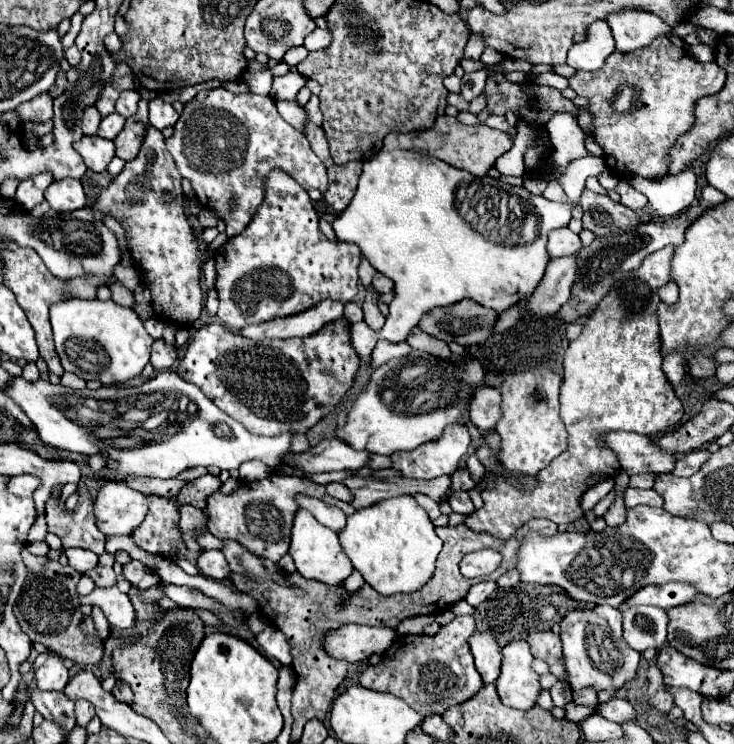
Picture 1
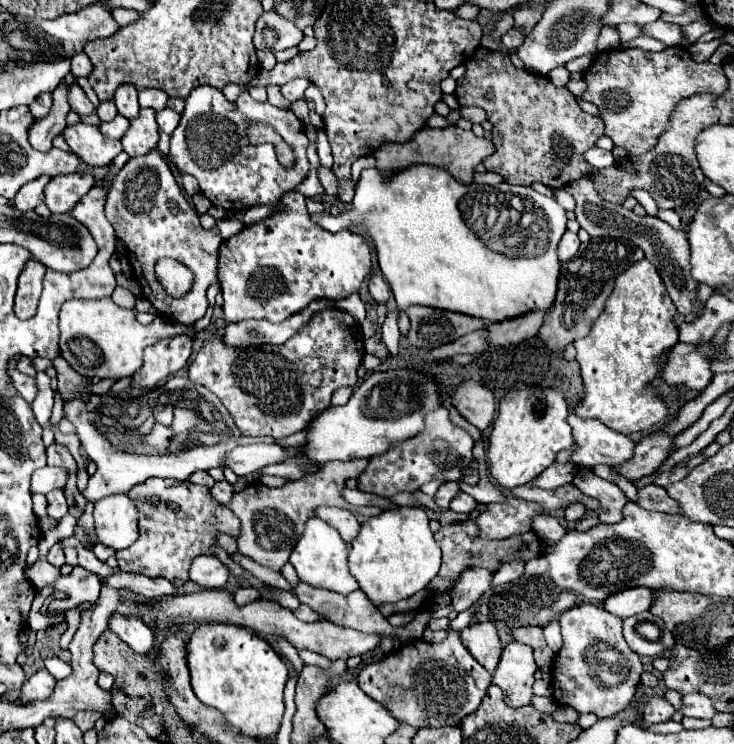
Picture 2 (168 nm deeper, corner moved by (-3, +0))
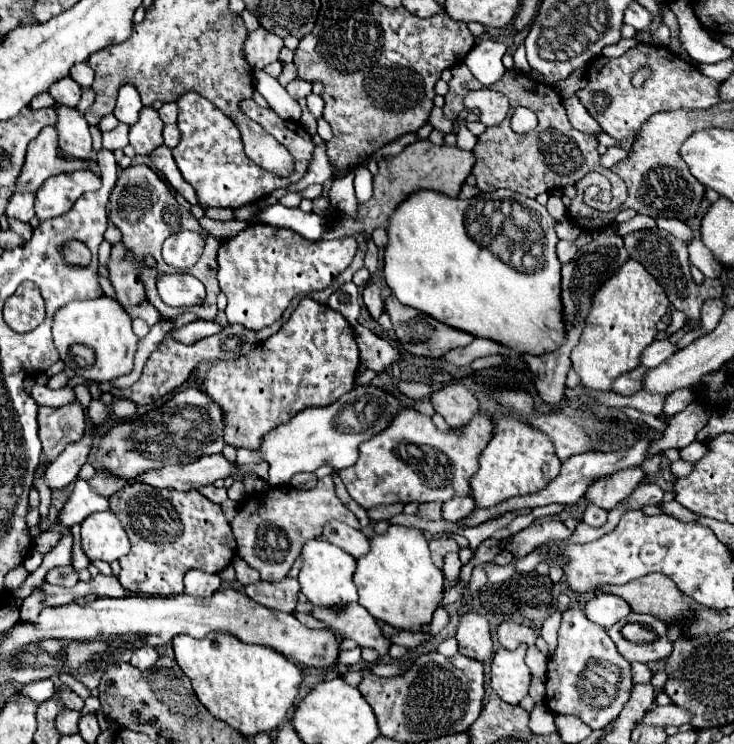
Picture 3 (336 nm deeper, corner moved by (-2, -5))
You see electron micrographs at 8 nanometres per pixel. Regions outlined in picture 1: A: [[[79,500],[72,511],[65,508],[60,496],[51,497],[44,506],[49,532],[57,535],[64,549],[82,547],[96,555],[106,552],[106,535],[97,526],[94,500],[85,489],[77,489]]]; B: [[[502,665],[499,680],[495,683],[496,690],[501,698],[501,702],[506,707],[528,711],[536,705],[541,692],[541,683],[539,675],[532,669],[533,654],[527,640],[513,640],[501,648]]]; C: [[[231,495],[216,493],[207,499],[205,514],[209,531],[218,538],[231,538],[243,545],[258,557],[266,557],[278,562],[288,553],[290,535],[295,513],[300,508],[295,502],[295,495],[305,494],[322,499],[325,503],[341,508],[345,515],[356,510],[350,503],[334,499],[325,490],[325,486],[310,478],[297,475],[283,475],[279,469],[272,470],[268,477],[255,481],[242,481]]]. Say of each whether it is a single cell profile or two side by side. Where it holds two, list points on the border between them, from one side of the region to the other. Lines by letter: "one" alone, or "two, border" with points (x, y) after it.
A: one
B: one
C: one

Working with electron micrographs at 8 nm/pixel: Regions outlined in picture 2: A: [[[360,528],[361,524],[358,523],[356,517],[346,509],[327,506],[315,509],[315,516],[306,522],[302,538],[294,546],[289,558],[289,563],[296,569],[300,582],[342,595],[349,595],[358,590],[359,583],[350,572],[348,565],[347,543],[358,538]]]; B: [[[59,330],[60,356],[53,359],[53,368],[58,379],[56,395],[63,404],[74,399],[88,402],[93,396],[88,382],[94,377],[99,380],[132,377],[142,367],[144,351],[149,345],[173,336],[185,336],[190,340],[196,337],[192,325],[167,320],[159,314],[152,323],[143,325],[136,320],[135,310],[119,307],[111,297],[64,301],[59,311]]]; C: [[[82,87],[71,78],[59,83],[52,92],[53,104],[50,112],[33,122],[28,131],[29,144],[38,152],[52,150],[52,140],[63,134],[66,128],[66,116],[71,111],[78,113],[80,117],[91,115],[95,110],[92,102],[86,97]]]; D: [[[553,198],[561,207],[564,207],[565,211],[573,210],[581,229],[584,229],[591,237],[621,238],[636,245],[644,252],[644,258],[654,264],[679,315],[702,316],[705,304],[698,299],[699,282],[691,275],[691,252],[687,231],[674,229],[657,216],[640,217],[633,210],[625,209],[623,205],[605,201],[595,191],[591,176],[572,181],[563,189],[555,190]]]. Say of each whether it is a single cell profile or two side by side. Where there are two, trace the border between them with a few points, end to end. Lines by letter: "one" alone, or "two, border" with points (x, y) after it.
A: two, border (315, 516), (317, 515), (334, 528), (346, 543)
B: two, border (60, 356), (77, 372), (85, 375), (90, 380)
C: two, border (64, 80), (67, 86), (66, 98), (71, 109)
D: two, border (565, 188), (574, 199), (573, 210)

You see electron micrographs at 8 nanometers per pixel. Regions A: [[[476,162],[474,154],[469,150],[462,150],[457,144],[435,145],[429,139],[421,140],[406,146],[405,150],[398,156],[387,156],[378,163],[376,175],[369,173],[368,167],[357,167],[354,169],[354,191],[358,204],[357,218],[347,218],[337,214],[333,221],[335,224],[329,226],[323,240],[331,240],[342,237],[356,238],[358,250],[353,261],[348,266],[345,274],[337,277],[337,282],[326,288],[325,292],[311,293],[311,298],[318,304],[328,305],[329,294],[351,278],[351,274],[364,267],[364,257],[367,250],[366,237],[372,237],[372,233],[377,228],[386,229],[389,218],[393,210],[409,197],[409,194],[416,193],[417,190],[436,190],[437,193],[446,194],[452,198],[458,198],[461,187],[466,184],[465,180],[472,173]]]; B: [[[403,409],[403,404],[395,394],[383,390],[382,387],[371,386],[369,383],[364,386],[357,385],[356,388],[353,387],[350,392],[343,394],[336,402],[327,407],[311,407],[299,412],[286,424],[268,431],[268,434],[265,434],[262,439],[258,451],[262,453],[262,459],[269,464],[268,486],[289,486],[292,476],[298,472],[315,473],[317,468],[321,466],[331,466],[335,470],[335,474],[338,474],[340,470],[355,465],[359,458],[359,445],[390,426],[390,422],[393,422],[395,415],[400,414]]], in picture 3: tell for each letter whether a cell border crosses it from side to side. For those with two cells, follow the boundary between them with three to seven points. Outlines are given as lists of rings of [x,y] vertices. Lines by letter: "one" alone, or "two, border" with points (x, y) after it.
A: two, border (374, 175), (372, 178), (373, 188), (371, 196), (367, 201), (358, 205)
B: one

